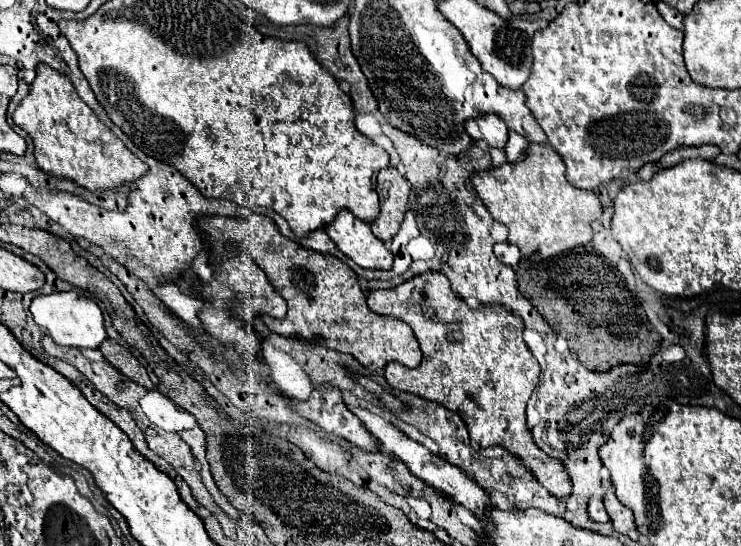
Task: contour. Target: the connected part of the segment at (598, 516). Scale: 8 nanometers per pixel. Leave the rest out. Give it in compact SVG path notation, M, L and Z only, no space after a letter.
M592 497L592 499L590 499L588 513L590 513L590 517L592 517L594 521L598 521L598 523L606 523L606 521L610 521L610 517L608 517L608 513L606 513L604 503L602 503L600 497Z

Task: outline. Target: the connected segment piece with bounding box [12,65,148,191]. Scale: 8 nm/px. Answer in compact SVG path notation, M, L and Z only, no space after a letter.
M48 65L36 67L36 81L16 107L12 119L34 141L36 163L44 173L70 179L88 191L116 191L148 171L148 165L132 155L94 111L76 97L76 89L72 89L68 77Z

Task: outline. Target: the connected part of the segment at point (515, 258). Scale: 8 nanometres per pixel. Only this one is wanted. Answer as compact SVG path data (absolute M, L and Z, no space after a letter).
M508 241L496 243L496 245L494 245L494 253L496 253L496 257L498 257L502 263L506 263L506 265L510 265L510 267L516 267L518 261L520 261L520 249L518 249L516 245L508 243Z

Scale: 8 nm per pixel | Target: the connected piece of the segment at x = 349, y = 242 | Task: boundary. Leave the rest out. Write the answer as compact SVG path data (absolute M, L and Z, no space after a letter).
M340 211L336 219L326 227L326 233L334 245L356 265L364 269L392 267L394 257L390 249L370 233L370 225L366 221L360 221L350 211Z

